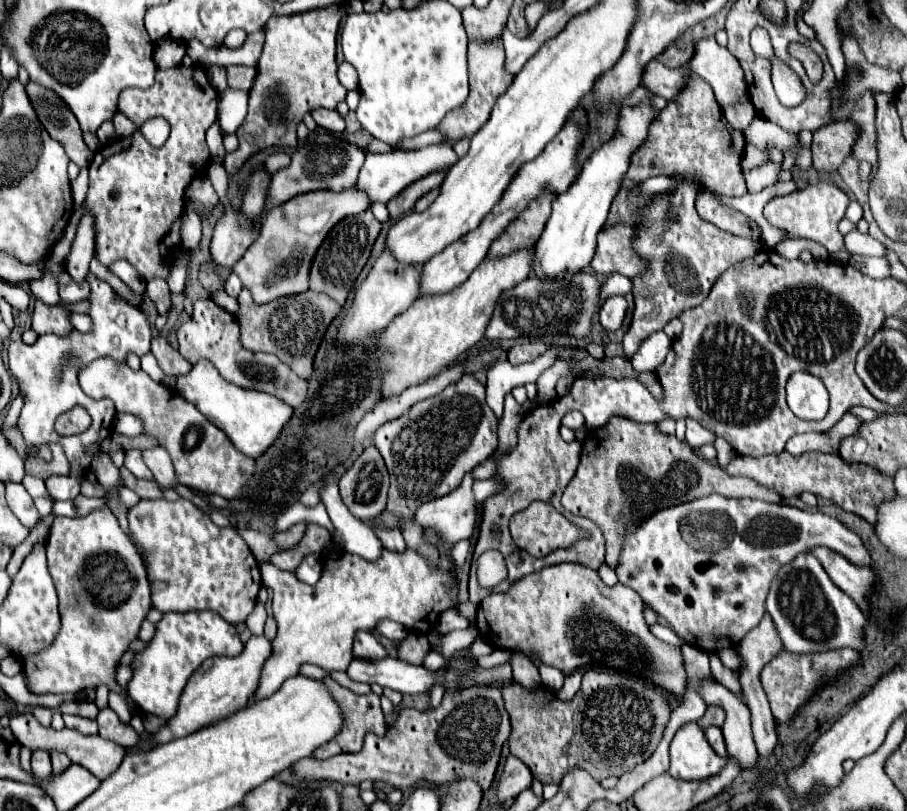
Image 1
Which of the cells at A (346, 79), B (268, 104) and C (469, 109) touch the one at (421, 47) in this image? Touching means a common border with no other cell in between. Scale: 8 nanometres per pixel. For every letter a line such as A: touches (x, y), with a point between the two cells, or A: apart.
A: touches (355, 70)
B: touches (339, 31)
C: touches (468, 87)

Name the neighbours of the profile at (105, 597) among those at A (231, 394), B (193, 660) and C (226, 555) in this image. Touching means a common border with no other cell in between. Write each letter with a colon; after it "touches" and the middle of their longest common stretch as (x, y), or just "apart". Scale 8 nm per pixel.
A: apart
B: touches (132, 699)
C: touches (149, 583)

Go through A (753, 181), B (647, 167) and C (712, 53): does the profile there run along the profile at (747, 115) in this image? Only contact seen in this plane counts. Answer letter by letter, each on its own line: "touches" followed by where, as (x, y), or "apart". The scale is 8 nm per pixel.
A: apart
B: touches (729, 123)
C: touches (735, 101)

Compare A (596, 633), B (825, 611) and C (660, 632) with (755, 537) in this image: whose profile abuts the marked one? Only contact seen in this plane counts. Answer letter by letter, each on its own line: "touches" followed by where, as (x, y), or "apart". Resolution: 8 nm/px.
A: touches (633, 590)
B: touches (777, 575)
C: touches (675, 633)

